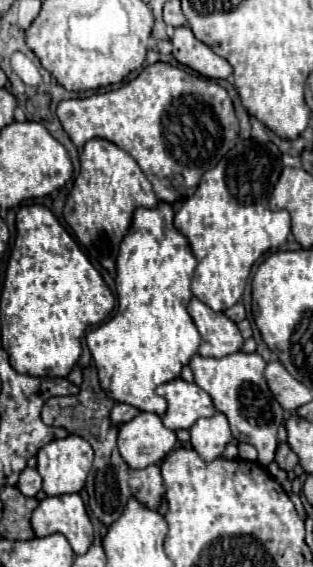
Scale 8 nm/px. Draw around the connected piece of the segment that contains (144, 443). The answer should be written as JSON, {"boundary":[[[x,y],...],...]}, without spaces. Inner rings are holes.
{"boundary":[[[140,413],[132,421],[124,423],[118,431],[118,451],[130,469],[144,469],[160,463],[176,447],[174,431],[162,425],[162,419],[154,413]]]}

